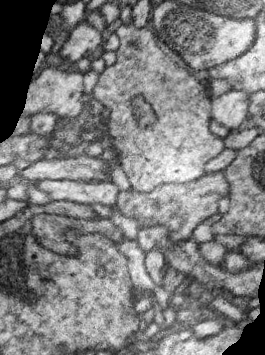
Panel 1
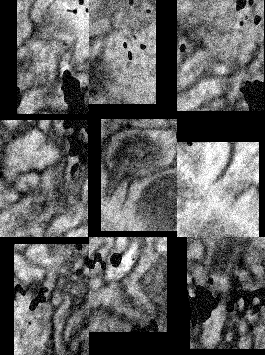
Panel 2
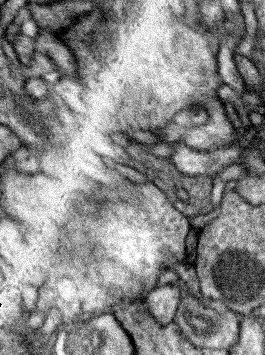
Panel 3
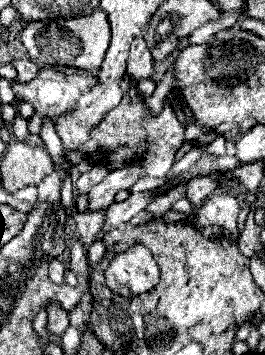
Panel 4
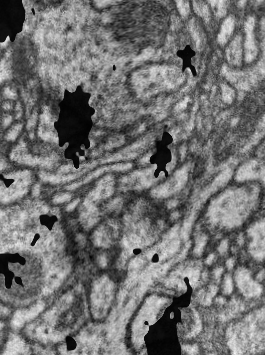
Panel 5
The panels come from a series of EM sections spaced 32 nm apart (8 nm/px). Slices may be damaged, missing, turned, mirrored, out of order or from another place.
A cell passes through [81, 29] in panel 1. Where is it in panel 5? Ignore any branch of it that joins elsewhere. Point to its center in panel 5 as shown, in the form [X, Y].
[260, 231]

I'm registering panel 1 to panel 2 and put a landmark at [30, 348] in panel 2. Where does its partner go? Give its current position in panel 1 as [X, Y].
[105, 339]

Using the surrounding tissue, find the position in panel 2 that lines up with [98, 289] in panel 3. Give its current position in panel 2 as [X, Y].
[199, 219]

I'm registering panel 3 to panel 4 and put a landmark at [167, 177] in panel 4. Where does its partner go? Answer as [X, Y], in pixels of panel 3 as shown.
[158, 183]

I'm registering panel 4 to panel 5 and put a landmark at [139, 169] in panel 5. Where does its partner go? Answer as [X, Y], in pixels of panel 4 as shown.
[128, 186]

